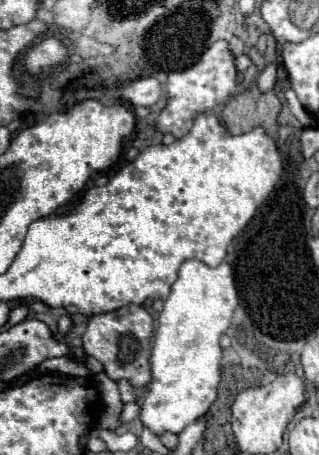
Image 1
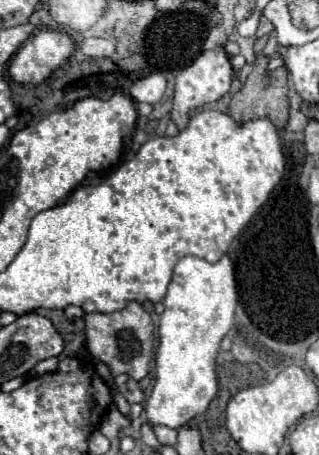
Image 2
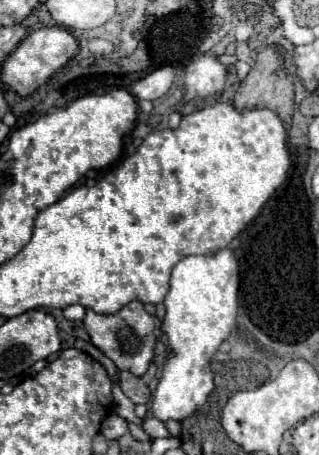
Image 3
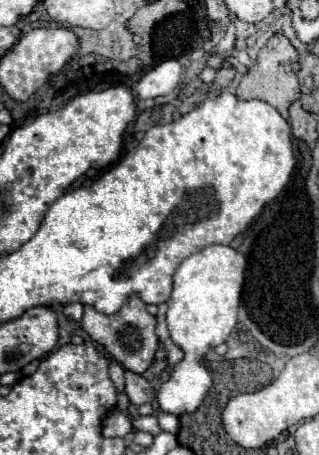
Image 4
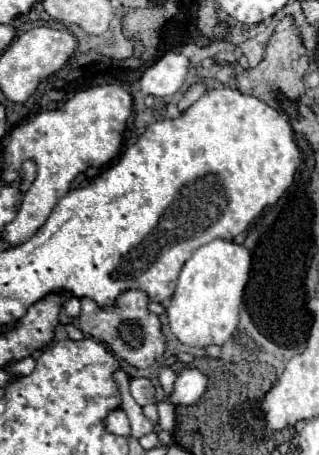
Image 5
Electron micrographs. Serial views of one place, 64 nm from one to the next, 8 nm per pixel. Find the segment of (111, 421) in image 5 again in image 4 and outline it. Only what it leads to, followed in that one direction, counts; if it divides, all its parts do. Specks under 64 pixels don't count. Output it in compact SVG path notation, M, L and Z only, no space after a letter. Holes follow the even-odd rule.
M112 410L102 424L102 436L104 438L116 438L116 436L126 436L130 434L130 420L120 412L120 410Z

